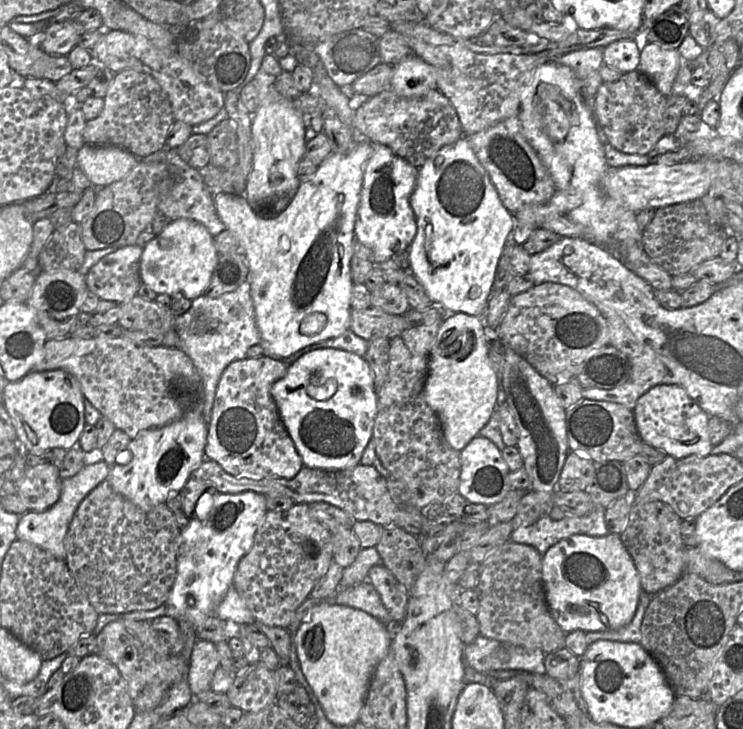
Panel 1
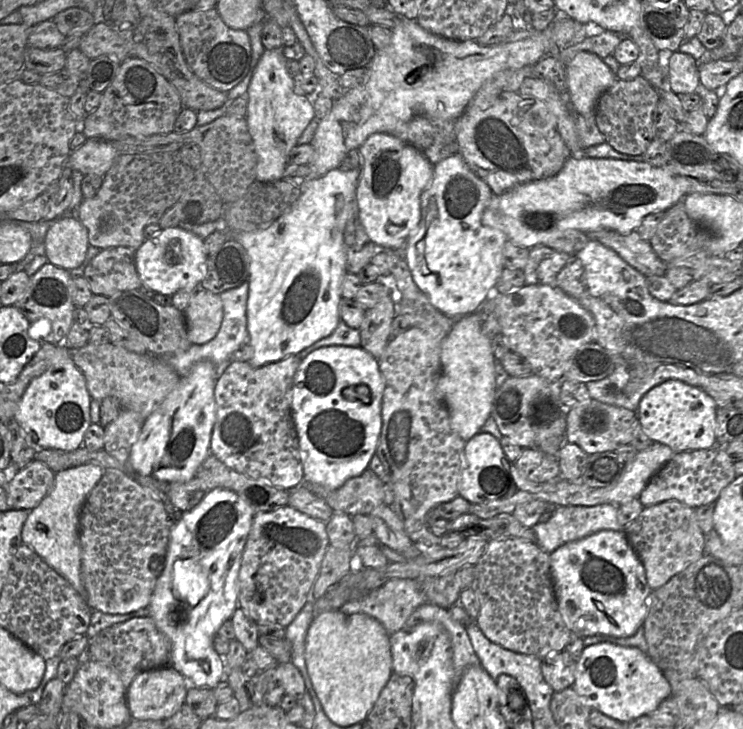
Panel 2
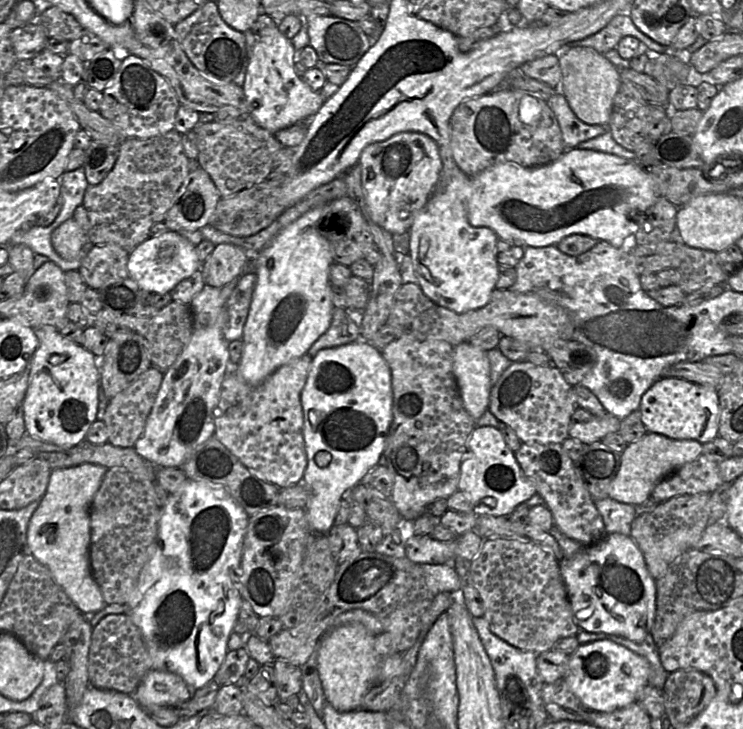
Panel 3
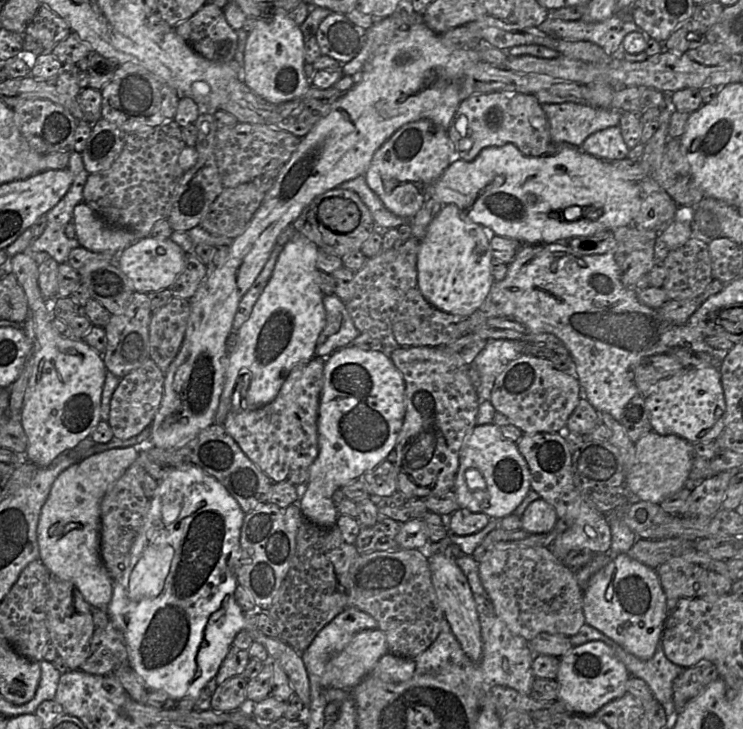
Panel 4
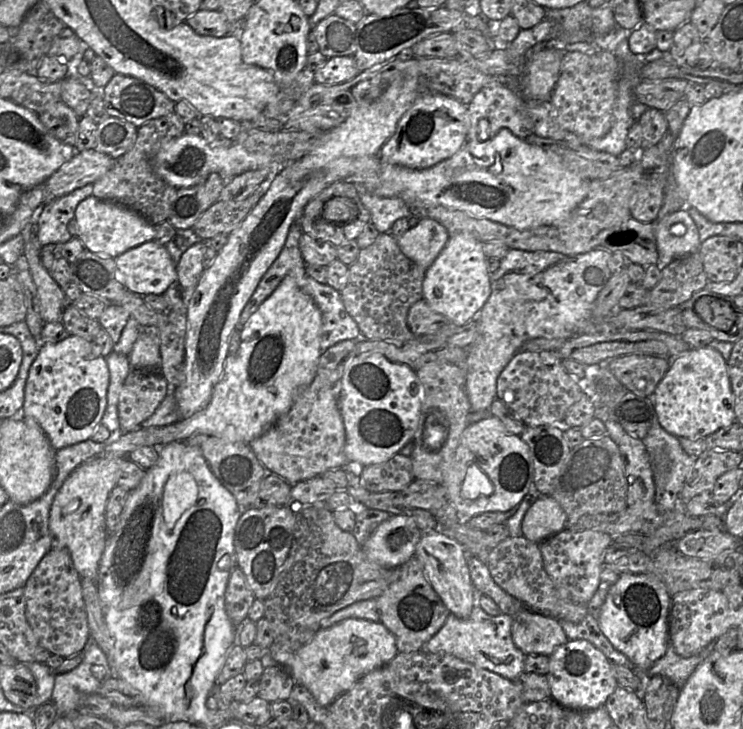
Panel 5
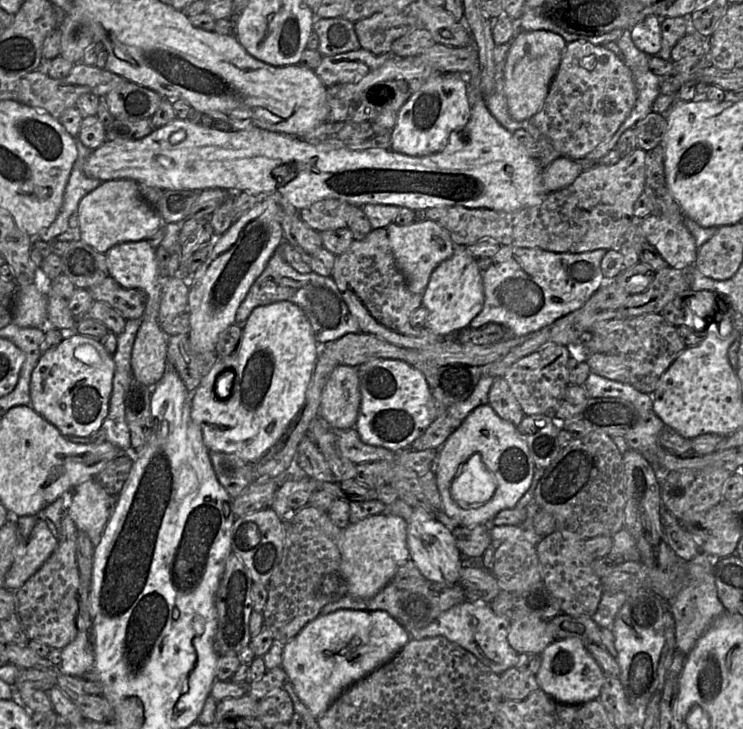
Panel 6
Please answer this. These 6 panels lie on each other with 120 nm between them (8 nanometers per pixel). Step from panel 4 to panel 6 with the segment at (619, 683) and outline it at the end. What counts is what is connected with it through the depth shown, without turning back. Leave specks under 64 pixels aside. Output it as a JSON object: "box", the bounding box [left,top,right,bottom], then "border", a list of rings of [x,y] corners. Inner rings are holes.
{"box":[536,638,605,705],"border":[[[577,638],[555,640],[541,654],[542,663],[536,679],[539,689],[559,703],[579,705],[599,699],[605,673]]]}

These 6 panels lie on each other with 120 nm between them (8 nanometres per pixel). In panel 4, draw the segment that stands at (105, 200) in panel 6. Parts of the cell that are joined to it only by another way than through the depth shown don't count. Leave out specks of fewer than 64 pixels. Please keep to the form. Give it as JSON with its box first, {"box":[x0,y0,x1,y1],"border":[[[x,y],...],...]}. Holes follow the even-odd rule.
{"box":[72,201,137,255],"border":[[[83,201],[75,206],[72,221],[80,246],[92,252],[118,255],[137,241],[132,232],[107,225]]]}

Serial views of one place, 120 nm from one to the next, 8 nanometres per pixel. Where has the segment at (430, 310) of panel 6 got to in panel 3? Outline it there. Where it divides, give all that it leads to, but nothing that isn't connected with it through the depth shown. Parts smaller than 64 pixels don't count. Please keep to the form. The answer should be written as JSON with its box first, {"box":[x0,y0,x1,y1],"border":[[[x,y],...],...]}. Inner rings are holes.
{"box":[409,169,499,313],"border":[[[457,169],[446,188],[431,195],[409,229],[409,256],[414,281],[431,301],[455,313],[466,313],[484,307],[498,280],[499,237],[492,229],[474,227],[468,221],[470,179]]]}

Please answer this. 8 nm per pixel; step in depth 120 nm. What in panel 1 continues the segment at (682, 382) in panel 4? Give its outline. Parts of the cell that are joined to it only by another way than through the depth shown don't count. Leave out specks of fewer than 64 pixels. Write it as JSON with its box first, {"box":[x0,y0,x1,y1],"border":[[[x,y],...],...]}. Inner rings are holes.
{"box":[633,384,711,458],"border":[[[660,384],[644,393],[633,409],[638,433],[642,441],[662,450],[667,456],[685,458],[690,455],[705,457],[711,454],[709,438],[710,416],[677,385]]]}

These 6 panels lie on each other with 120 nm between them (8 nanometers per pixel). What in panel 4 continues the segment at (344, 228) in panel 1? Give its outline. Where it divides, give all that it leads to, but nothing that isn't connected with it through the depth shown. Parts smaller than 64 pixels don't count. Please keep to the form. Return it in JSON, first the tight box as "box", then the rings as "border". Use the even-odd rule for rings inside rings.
{"box":[215,234,326,425],"border":[[[300,234],[284,245],[268,284],[237,334],[236,350],[228,354],[215,423],[222,425],[231,412],[235,387],[241,376],[249,378],[248,389],[241,399],[242,409],[256,409],[275,399],[292,370],[316,357],[317,341],[326,326],[324,294],[318,284],[316,266],[318,251],[313,242]]]}

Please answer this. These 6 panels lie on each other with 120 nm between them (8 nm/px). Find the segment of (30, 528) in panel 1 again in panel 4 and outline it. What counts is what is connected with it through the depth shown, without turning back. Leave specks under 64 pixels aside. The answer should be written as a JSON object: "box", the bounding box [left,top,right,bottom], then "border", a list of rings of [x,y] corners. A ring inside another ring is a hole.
{"box":[37,447,138,608],"border":[[[134,447],[113,448],[72,464],[55,479],[40,512],[37,526],[39,560],[51,575],[74,584],[91,607],[107,608],[112,598],[113,588],[113,580],[100,555],[100,504],[109,488],[135,462],[137,457],[138,452]]]}

